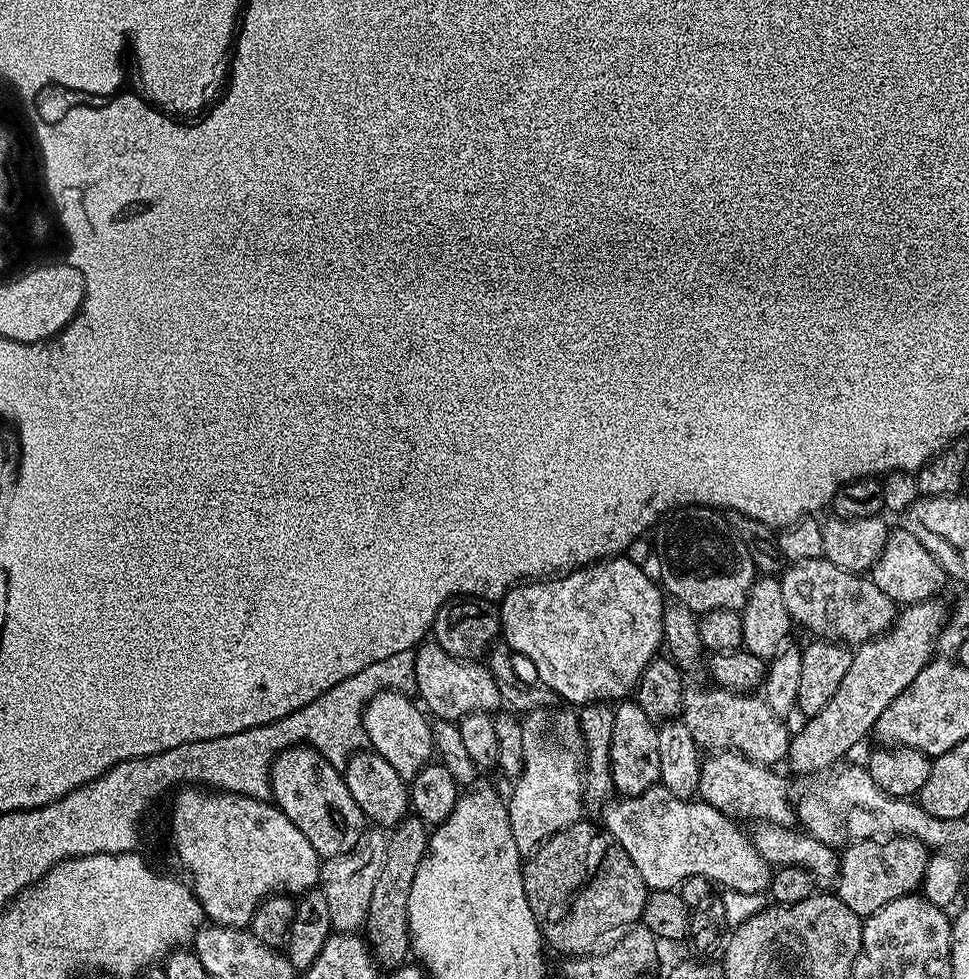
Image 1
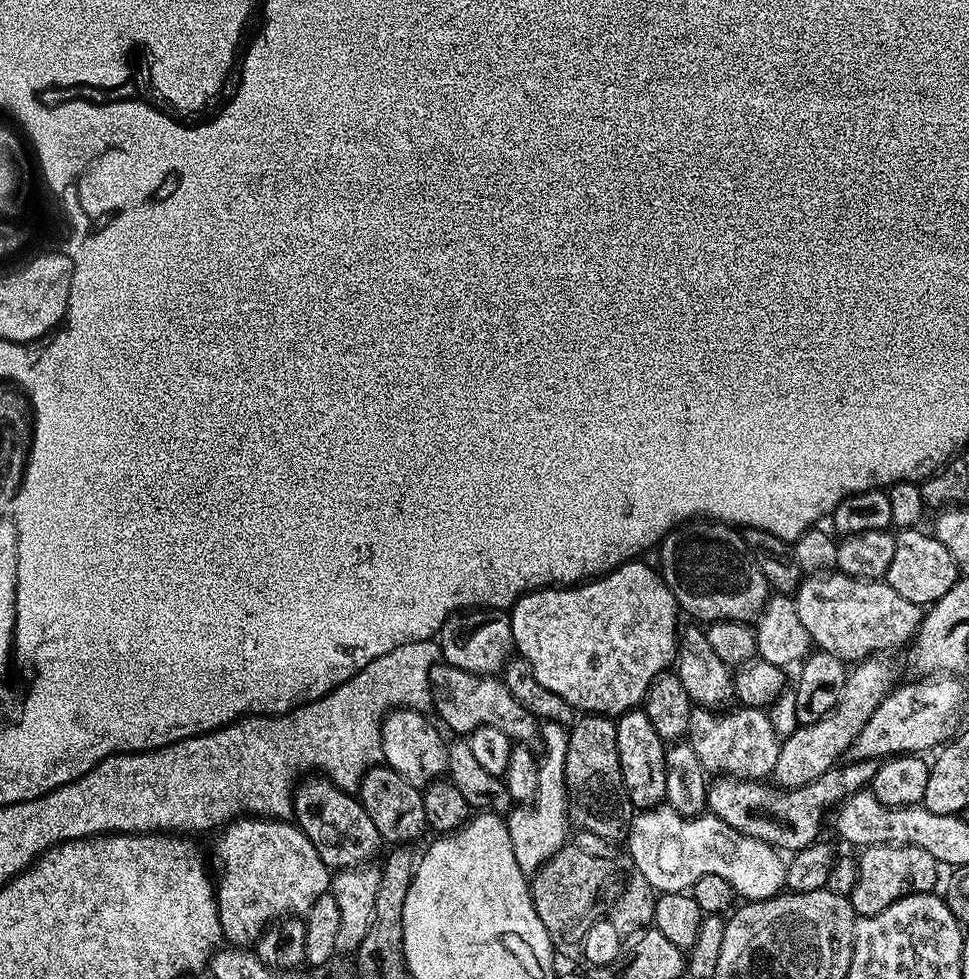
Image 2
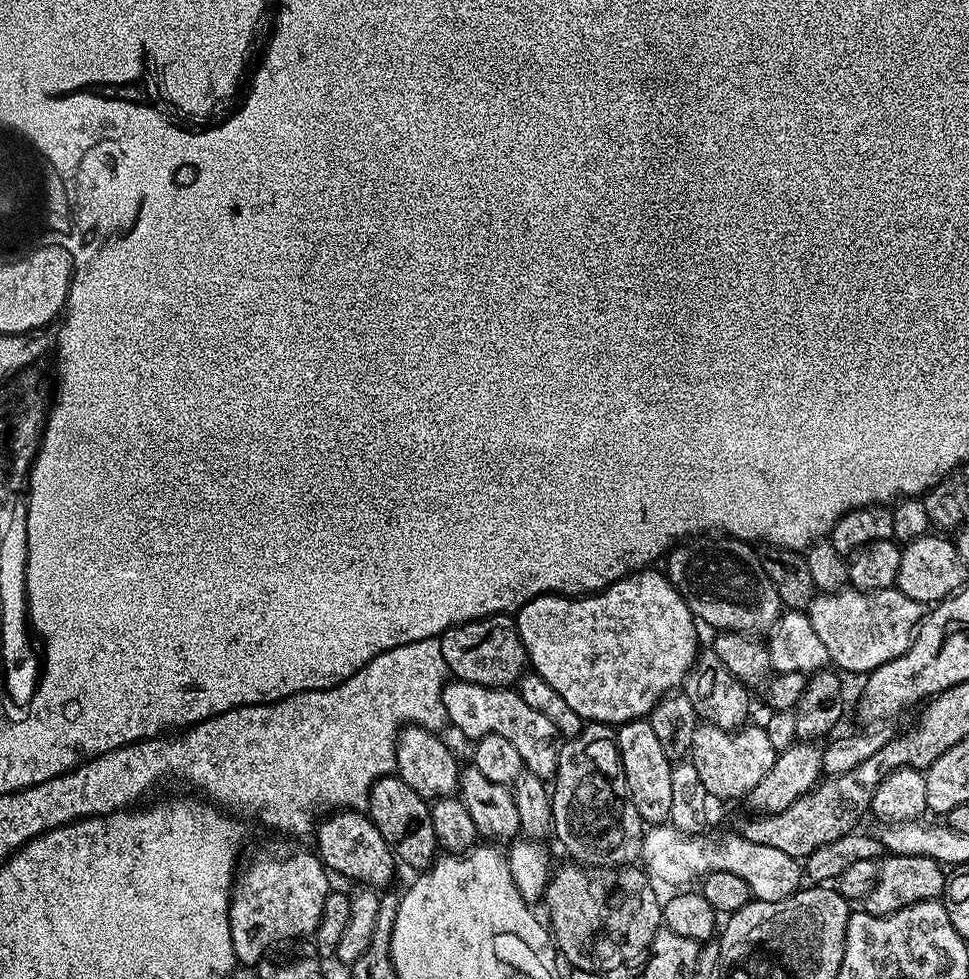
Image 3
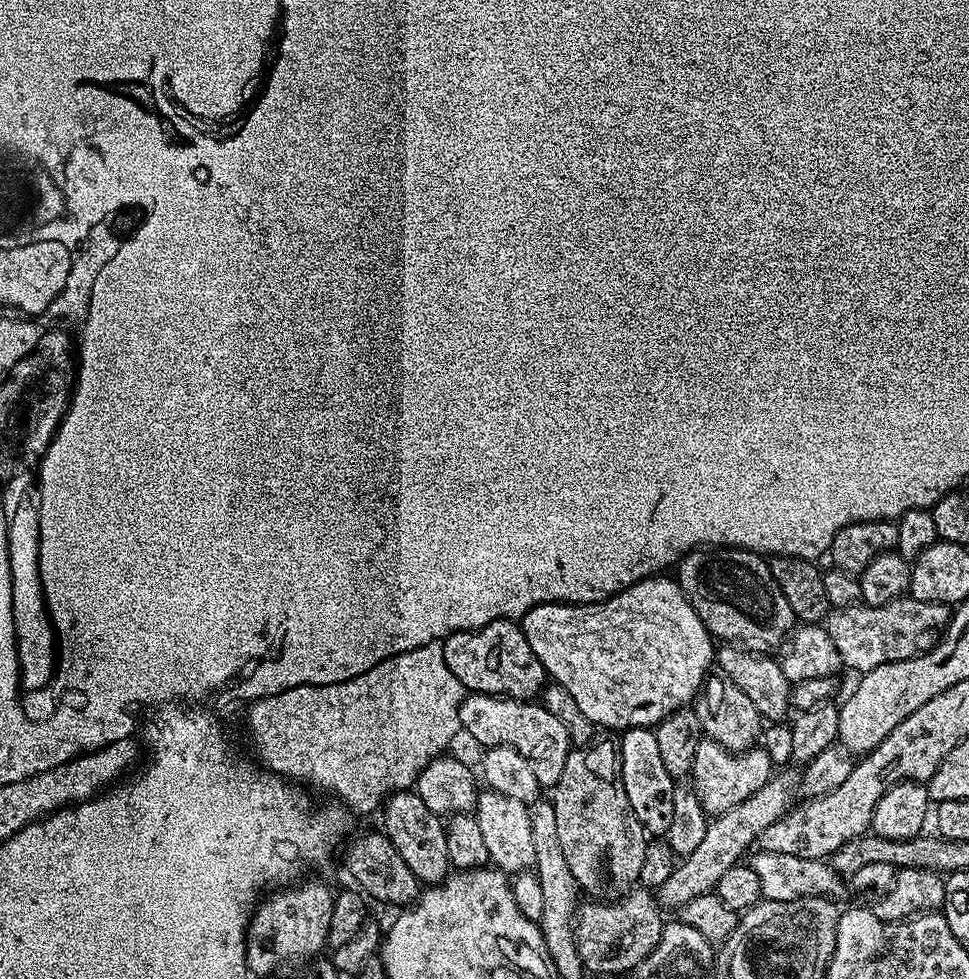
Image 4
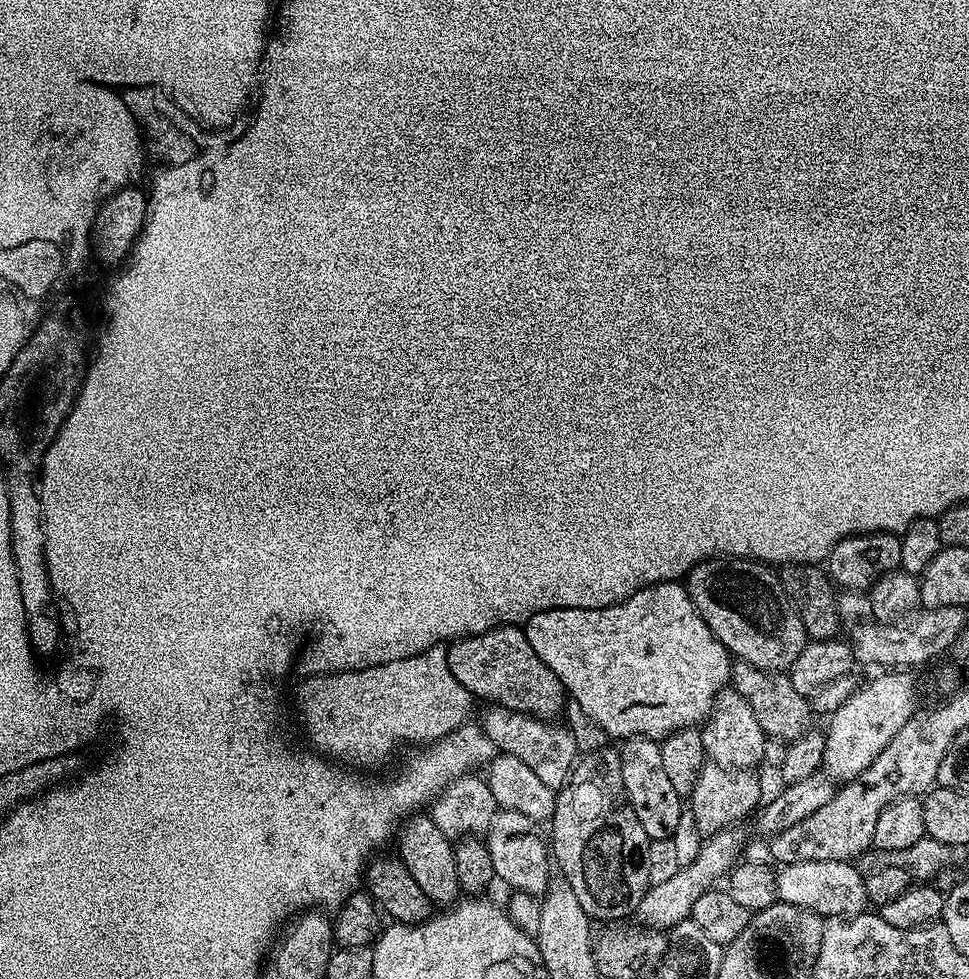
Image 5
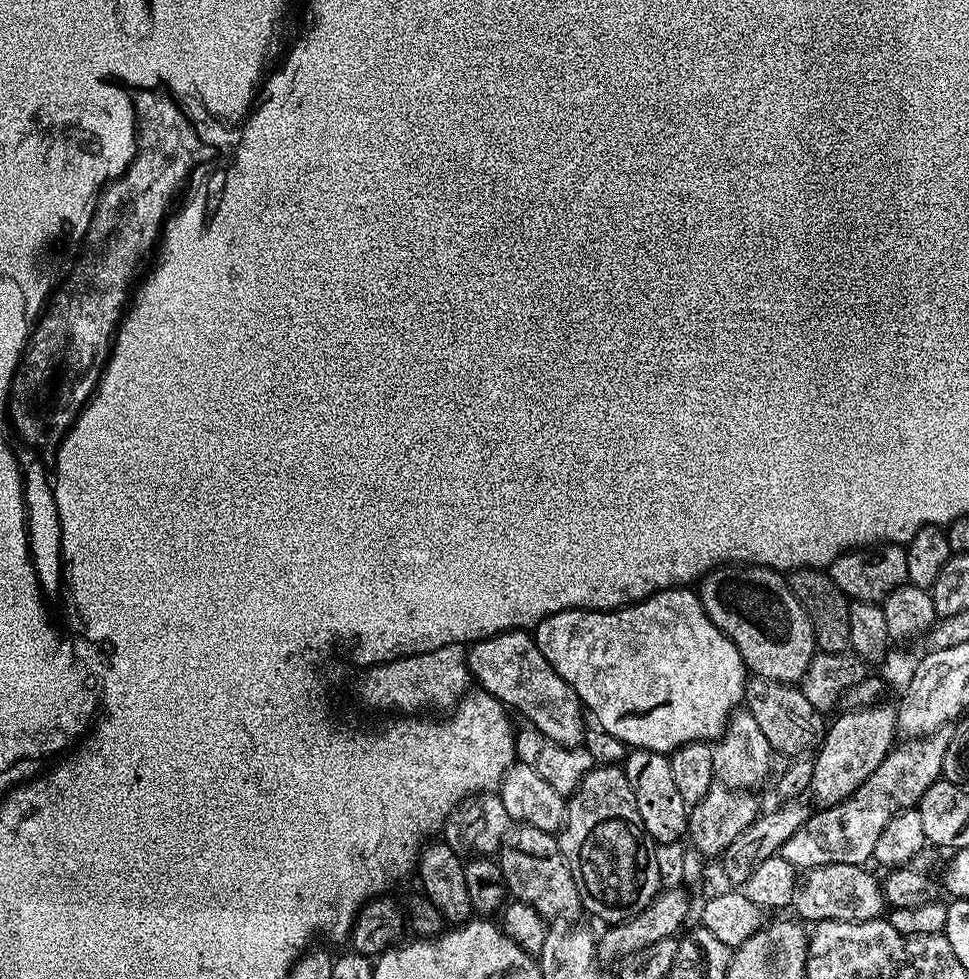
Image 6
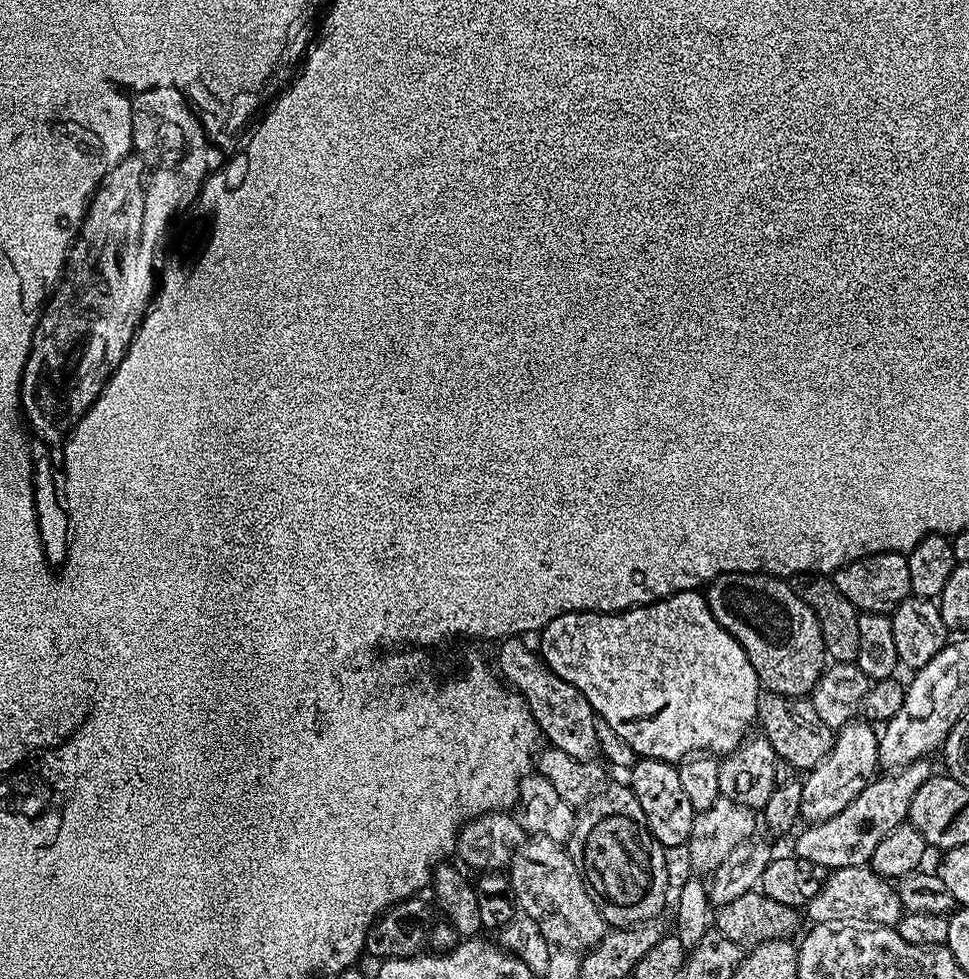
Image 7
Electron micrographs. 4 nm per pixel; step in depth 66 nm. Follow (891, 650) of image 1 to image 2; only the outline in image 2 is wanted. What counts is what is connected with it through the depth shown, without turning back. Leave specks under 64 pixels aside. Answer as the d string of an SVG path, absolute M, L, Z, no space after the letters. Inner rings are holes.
M875 655L857 663L848 673L836 707L827 712L818 722L802 724L794 730L794 734L780 740L778 762L774 762L771 779L781 789L806 786L822 778L826 770L837 767L841 763L842 757L854 742L854 738L862 734L862 726L870 722L870 714L874 714L874 710L878 710L878 706L887 698L889 692L897 687L896 664L886 659L890 658Z

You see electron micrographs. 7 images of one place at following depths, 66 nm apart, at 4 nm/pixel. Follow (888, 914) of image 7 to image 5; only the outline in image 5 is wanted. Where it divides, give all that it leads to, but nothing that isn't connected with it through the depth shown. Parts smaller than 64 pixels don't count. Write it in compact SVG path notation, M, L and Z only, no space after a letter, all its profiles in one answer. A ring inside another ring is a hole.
M847 860L783 865L776 872L776 895L783 903L805 908L825 918L859 916L870 904L861 869Z

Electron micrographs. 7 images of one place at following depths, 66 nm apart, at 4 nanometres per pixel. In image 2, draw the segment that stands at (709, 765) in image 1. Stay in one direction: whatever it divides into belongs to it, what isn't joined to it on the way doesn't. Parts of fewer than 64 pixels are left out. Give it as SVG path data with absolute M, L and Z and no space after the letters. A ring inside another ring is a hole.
M874 760L844 762L826 770L822 778L806 786L784 791L768 782L720 776L709 783L707 811L726 822L726 826L750 838L771 844L773 848L785 853L788 851L789 854L795 854L821 839L820 827L824 824L828 808L835 809L853 794L863 792L871 785L876 765L877 761Z

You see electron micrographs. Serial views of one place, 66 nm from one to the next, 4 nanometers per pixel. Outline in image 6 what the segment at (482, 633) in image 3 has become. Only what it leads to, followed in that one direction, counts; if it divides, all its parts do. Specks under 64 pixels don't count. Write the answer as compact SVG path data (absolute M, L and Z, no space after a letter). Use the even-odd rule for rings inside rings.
M531 631L499 632L497 636L475 641L467 649L466 659L471 679L475 683L477 680L483 691L501 700L505 708L513 713L521 712L528 719L525 721L543 736L567 748L578 748L585 743L586 712L580 703L580 695L569 681L556 673L550 662L546 662Z

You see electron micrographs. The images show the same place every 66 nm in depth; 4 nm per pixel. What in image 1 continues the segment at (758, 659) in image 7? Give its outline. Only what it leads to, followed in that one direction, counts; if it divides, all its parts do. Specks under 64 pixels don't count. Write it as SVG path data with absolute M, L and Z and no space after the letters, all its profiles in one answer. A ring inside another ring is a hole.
M707 506L677 507L655 525L655 532L656 560L660 563L658 580L663 591L675 603L690 606L690 610L697 614L703 614L710 610L741 611L747 602L752 584L758 577L756 564L752 560L750 549L738 539L727 519L717 509Z

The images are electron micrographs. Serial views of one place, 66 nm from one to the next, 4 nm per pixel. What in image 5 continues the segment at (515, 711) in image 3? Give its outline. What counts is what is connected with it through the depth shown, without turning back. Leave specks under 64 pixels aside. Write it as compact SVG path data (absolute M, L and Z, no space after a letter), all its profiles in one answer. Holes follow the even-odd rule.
M492 706L482 719L484 733L490 738L503 755L522 758L534 775L546 786L559 790L572 775L572 767L578 759L576 740L564 728L555 728L555 723L538 720L535 716L527 716L521 712L510 712L507 708Z

